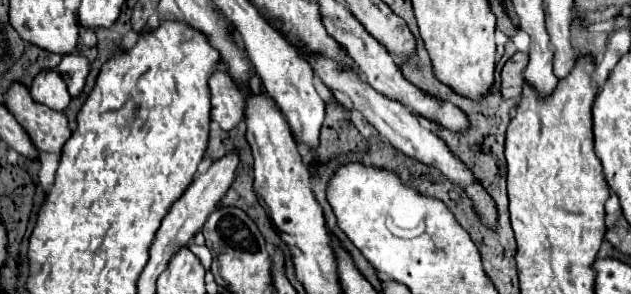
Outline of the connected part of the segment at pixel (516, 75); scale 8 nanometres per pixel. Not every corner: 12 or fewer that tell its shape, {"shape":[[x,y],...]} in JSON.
{"shape":[[516,53],[502,69],[502,97],[524,91],[526,53]]}

